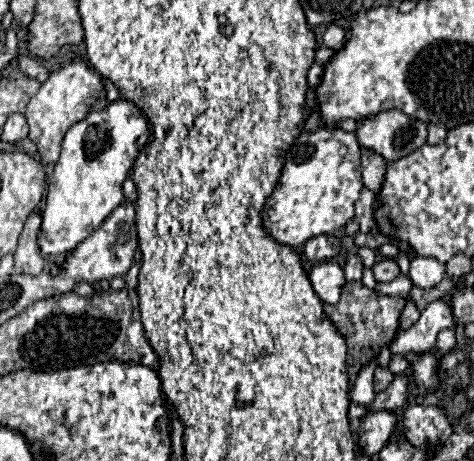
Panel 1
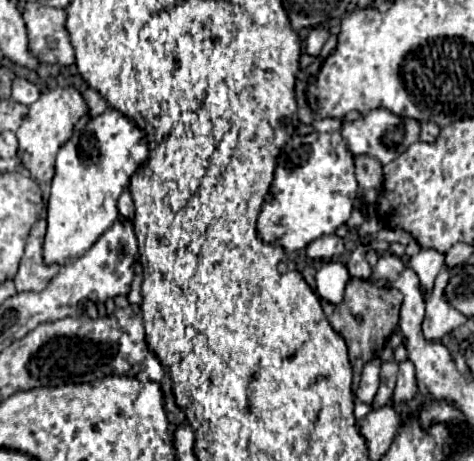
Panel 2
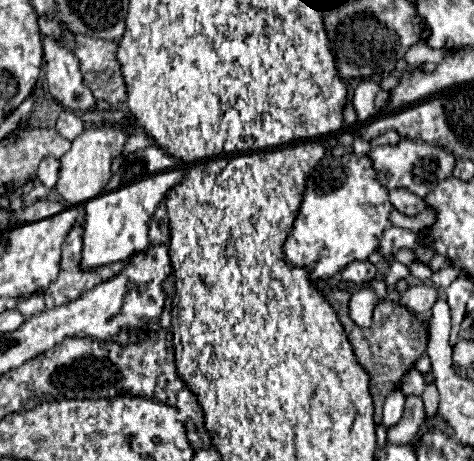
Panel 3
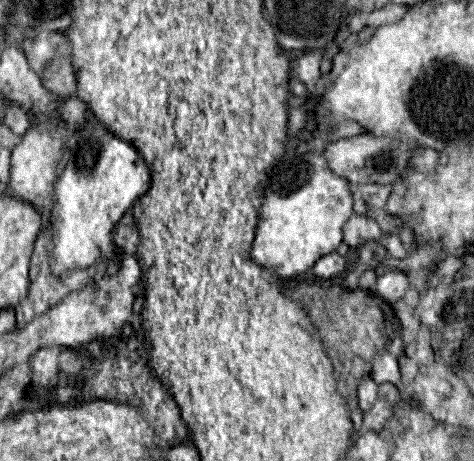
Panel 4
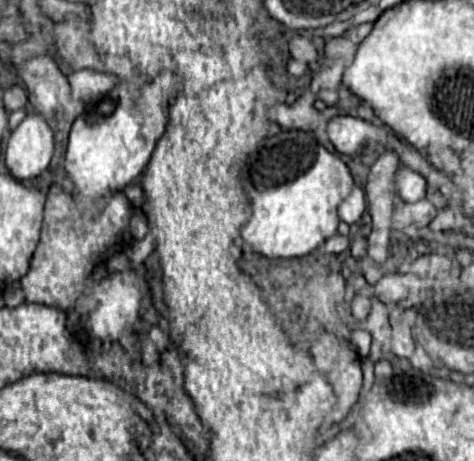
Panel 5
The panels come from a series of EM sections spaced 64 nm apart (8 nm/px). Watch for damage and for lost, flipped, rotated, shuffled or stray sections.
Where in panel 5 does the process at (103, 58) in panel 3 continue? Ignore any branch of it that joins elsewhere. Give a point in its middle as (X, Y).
(73, 38)

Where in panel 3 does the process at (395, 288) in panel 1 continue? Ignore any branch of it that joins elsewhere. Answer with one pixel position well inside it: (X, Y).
(463, 404)

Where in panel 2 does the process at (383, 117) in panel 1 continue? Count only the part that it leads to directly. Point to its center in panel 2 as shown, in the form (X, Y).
(379, 134)

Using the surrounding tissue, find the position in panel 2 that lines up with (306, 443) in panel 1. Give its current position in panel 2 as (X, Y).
(319, 445)

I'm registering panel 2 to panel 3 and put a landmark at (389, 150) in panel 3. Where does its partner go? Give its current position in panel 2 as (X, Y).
(353, 124)

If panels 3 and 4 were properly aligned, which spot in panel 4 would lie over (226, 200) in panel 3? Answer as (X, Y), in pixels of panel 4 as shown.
(191, 205)

